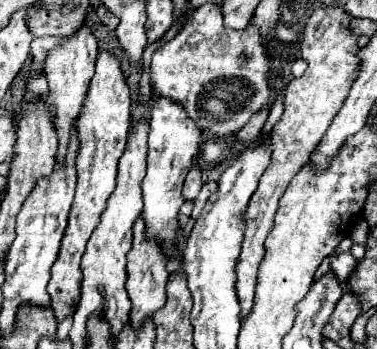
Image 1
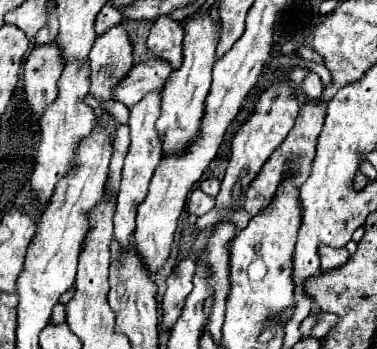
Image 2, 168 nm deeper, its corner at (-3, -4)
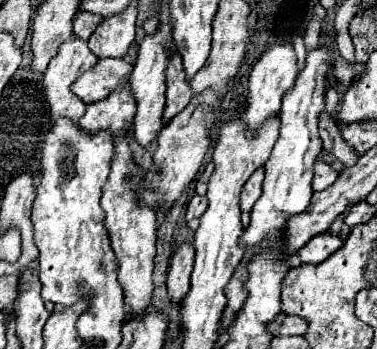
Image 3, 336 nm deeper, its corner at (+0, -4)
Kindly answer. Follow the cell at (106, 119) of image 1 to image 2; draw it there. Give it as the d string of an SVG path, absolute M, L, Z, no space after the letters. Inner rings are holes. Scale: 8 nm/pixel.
M114 26L98 36L88 58L92 68L90 94L110 100L114 86L132 68L132 44L124 26Z

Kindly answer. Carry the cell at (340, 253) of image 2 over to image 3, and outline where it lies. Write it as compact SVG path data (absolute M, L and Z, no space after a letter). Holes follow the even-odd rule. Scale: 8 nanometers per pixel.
M319 234L315 238L311 238L301 250L299 250L299 258L305 264L319 264L323 262L331 252L339 250L343 246L343 240L333 236L333 234Z

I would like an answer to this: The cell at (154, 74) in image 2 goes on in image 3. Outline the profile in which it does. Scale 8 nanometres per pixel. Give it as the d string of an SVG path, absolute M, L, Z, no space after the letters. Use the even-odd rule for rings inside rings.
M105 58L105 60L99 60L83 76L79 76L77 82L73 82L71 90L79 94L79 98L85 104L93 104L107 98L115 88L129 84L131 70L133 70L133 64L125 60Z

